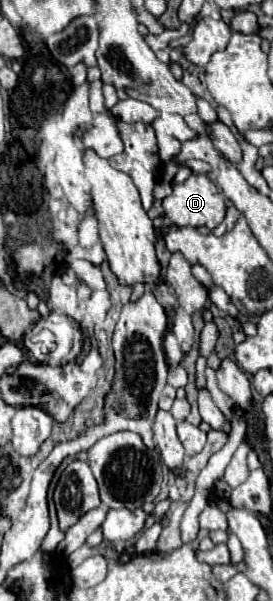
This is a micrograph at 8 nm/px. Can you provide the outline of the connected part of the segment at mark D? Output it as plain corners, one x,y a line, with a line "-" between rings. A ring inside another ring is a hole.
191,175
183,183
173,183
173,193
163,199
165,215
173,225
217,227
225,219
225,197
207,175

